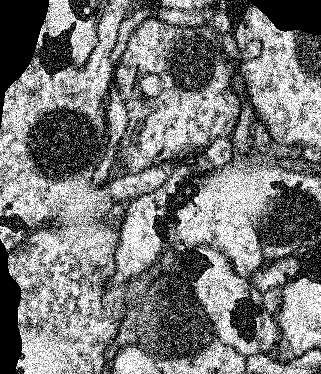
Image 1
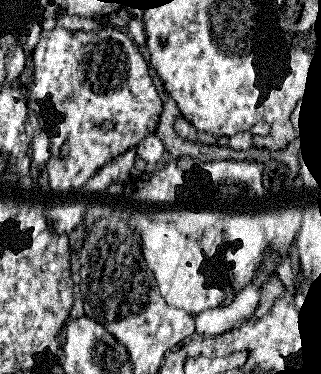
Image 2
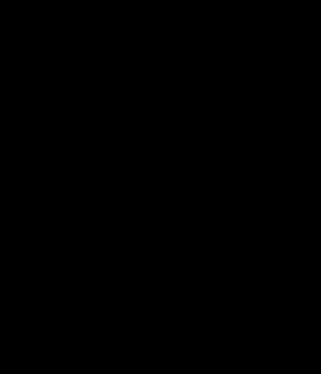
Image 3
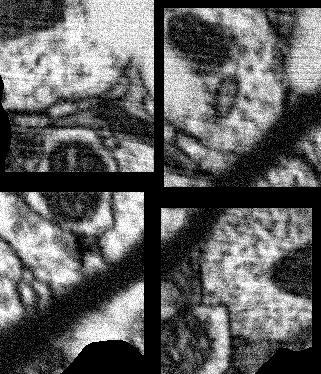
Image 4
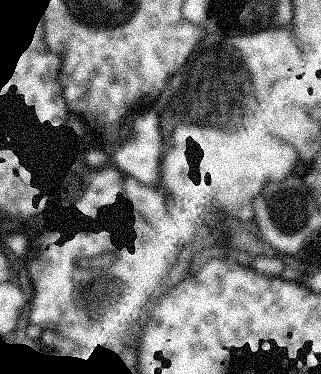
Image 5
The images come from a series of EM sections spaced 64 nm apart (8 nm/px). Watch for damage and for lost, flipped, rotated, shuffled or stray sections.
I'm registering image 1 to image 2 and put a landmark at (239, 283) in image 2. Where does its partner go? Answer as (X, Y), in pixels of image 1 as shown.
(295, 343)

